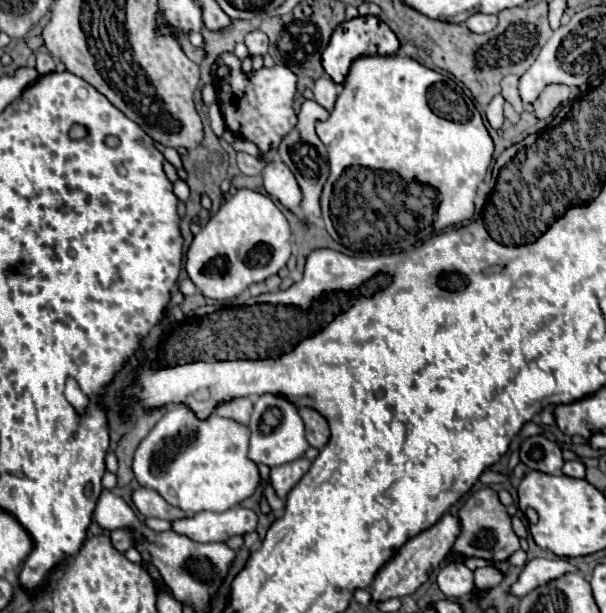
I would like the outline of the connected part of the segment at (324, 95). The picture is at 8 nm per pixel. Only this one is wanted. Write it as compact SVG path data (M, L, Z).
M318 78L314 80L314 100L322 104L326 110L334 108L336 96L338 96L338 86L330 78Z

